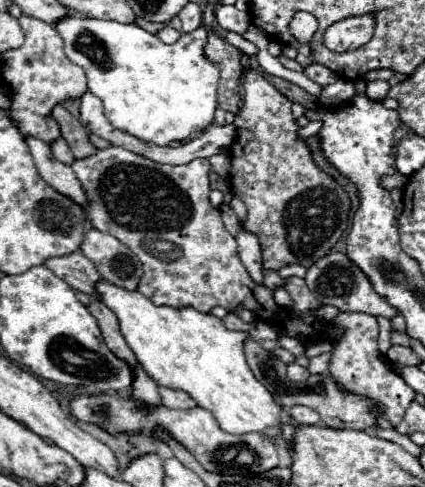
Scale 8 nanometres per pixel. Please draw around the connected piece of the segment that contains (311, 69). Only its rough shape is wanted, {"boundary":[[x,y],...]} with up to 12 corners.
{"boundary":[[311,63],[305,67],[315,83],[323,87],[339,79],[331,69]]}

